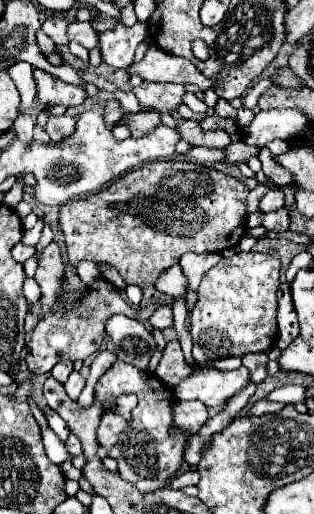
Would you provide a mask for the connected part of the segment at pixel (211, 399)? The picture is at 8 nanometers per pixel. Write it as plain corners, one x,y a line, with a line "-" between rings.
209,361
207,363
199,363
193,373
183,379
177,387
175,387
175,395
181,401
191,401
191,399
199,399
201,403
205,403
207,407
215,407
215,405
225,405
225,401
235,395
235,391
239,391
239,387
243,387
243,383
249,383
249,371
245,367
239,367
235,371
219,371
215,369

